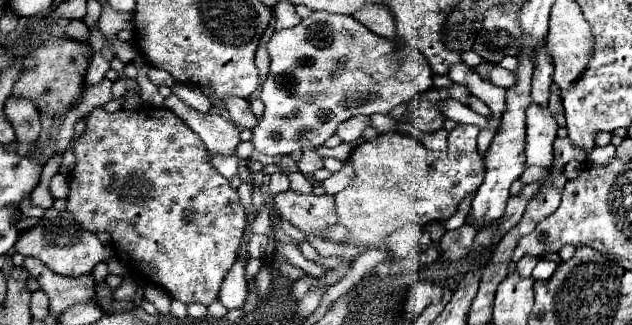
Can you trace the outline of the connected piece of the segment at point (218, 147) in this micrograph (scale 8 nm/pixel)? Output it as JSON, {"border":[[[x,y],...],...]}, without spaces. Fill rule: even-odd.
{"border":[[[176,96],[166,98],[164,106],[168,110],[172,110],[176,116],[180,116],[202,138],[202,142],[206,144],[206,148],[210,152],[230,154],[230,152],[234,152],[236,144],[240,142],[240,136],[238,136],[240,130],[218,114],[202,114],[202,112],[182,104]]]}

